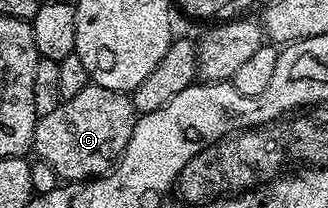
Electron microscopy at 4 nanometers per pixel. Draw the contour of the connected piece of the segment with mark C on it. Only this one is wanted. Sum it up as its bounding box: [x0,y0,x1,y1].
[33,84,136,182]

